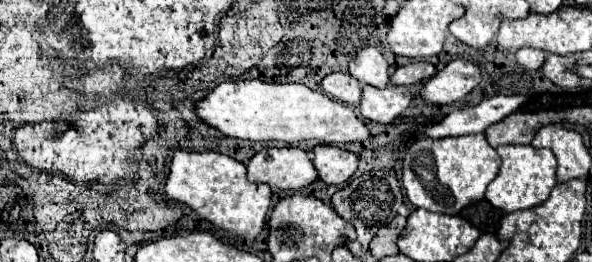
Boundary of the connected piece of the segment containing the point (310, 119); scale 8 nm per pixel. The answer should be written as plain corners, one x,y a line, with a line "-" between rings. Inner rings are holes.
232,80
218,84
208,96
196,102
196,114
208,126
232,138
246,140
278,140
300,142
308,138
324,140
326,144
344,144
370,138
364,122
338,100
314,92
304,84
278,84
264,80

